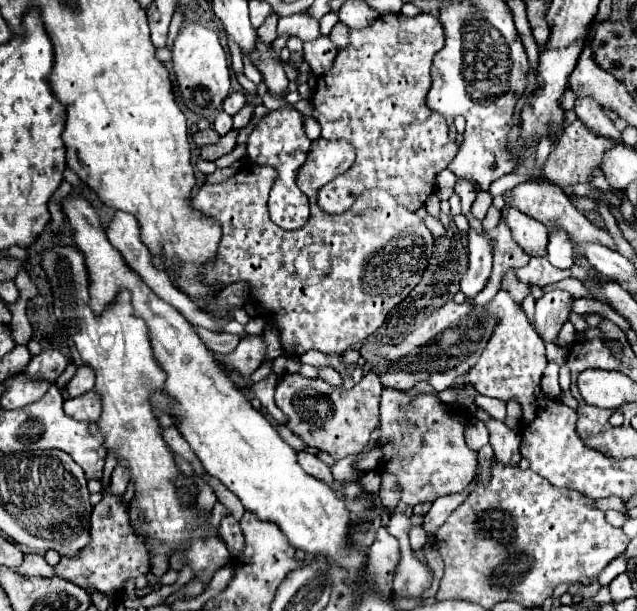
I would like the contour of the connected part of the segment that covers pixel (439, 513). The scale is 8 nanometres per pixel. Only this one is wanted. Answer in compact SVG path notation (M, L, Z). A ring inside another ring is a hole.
M468 492L448 494L448 496L444 496L444 498L438 498L438 500L432 504L430 512L424 516L424 530L428 532L430 540L432 540L434 530L436 530L440 524L444 524L444 520L448 518L448 514L450 514L456 506L460 506L460 504L466 500L466 496L468 496Z

